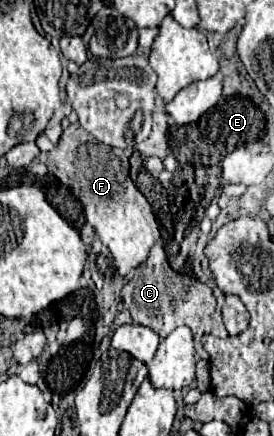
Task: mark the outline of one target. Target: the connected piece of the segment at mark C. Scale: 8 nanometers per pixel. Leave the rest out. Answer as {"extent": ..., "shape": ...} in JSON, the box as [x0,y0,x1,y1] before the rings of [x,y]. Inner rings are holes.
{"extent":[121,243,229,359],"shape":[[[157,243],[151,249],[147,261],[141,263],[133,271],[133,277],[125,283],[125,287],[121,291],[121,297],[123,297],[123,303],[127,303],[133,321],[139,323],[139,325],[151,327],[161,339],[165,339],[179,325],[189,327],[193,331],[195,347],[197,347],[197,353],[201,355],[201,359],[209,357],[201,347],[201,337],[203,335],[229,336],[221,314],[216,312],[217,303],[215,297],[213,297],[211,287],[207,287],[205,283],[201,283],[193,277],[179,275],[177,271],[173,271],[167,263],[167,257],[165,257],[165,251],[163,251],[161,243]]]}

